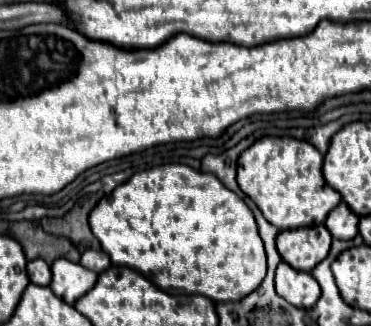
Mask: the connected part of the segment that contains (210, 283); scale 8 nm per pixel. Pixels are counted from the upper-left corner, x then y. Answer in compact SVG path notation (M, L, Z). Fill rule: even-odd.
M168 163L168 165L160 165L160 167L154 167L154 169L148 169L148 171L136 173L132 179L118 185L110 195L106 195L92 209L88 221L90 221L90 229L92 229L94 237L102 243L104 253L110 255L114 265L126 265L130 269L136 269L136 271L144 273L144 277L148 277L156 287L160 287L160 289L164 289L166 293L172 293L172 295L204 295L204 297L208 297L212 301L240 301L242 297L252 293L260 285L260 281L266 277L266 251L264 251L264 243L262 243L262 239L258 235L254 215L248 209L248 205L236 193L226 189L216 177L212 177L210 173L194 171L188 165Z

